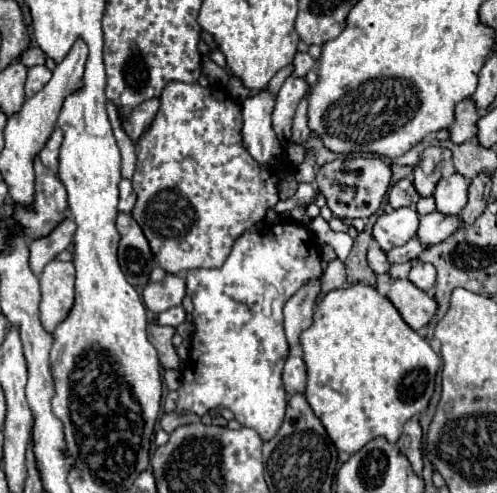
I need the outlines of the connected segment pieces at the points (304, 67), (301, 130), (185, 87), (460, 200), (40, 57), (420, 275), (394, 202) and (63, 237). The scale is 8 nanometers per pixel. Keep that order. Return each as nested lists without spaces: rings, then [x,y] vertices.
[[[296,54],[294,56],[294,74],[304,76],[310,68],[314,68],[314,58],[310,54]]]
[[[306,96],[300,101],[297,106],[295,116],[292,124],[292,141],[294,143],[305,143],[310,136],[312,136],[312,132],[308,127],[308,102]]]
[[[170,82],[162,90],[162,94],[160,94],[160,110],[158,110],[150,130],[138,142],[138,162],[136,162],[136,172],[134,172],[134,178],[132,178],[132,186],[134,186],[136,194],[138,194],[138,202],[134,206],[134,210],[132,210],[132,218],[138,222],[138,226],[142,228],[144,236],[148,238],[156,264],[162,266],[170,274],[184,274],[184,272],[194,270],[194,268],[216,268],[216,266],[222,266],[224,260],[228,258],[236,238],[240,238],[240,234],[244,234],[250,226],[262,222],[266,212],[270,208],[274,208],[276,202],[280,200],[280,196],[278,196],[280,180],[278,180],[274,168],[272,166],[260,166],[260,162],[256,162],[248,154],[248,150],[244,150],[244,142],[240,138],[240,126],[242,124],[244,122],[242,122],[242,108],[240,108],[240,104],[234,102],[230,98],[230,94],[224,88],[220,88],[220,86],[206,86],[206,88],[202,88],[200,84]]]
[[[456,172],[442,178],[434,190],[436,210],[442,214],[460,214],[460,210],[464,210],[464,202],[468,202],[468,186],[470,180]]]
[[[30,46],[30,48],[26,48],[22,54],[20,54],[20,62],[24,64],[24,66],[36,66],[36,64],[44,64],[46,62],[46,54],[38,48],[38,46]]]
[[[416,262],[414,268],[410,270],[410,282],[414,282],[420,290],[430,292],[436,284],[436,268],[432,264],[424,264],[424,262]]]
[[[408,178],[396,182],[388,194],[388,202],[392,208],[410,206],[410,204],[416,204],[418,200],[420,200],[420,194],[416,194],[416,188],[412,186],[412,180]]]
[[[68,214],[48,236],[30,242],[30,268],[36,276],[42,274],[44,266],[54,260],[64,248],[70,246],[76,232],[76,224]]]

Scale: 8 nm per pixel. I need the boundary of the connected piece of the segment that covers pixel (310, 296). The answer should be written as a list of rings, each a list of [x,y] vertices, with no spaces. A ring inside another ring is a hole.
[[[312,278],[306,282],[284,306],[284,328],[290,346],[298,344],[300,332],[312,324],[314,308],[320,296],[320,278]]]

